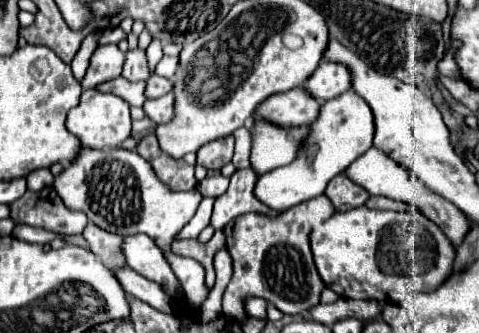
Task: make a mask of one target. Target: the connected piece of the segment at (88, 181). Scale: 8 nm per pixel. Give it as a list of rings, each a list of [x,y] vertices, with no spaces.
[[[129,137],[121,145],[124,149],[82,149],[78,159],[54,179],[54,189],[66,203],[66,207],[86,213],[86,217],[104,231],[114,231],[122,237],[144,233],[150,239],[154,239],[154,243],[158,243],[158,247],[166,255],[166,261],[170,263],[174,275],[178,277],[184,289],[184,301],[188,303],[188,307],[200,309],[200,305],[206,301],[210,293],[210,287],[206,287],[204,281],[204,267],[194,259],[174,255],[170,245],[174,237],[182,231],[182,227],[194,217],[198,203],[202,201],[202,195],[196,189],[180,193],[166,187],[166,183],[162,183],[154,175],[146,159],[142,159],[136,151],[126,151],[134,150],[137,144],[137,139]]]

